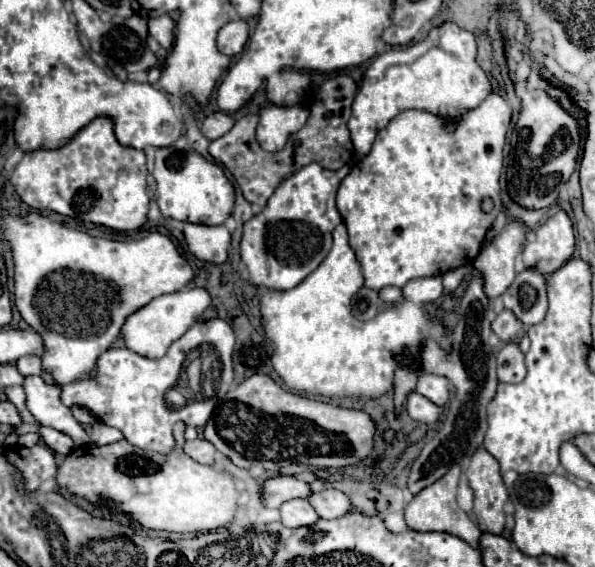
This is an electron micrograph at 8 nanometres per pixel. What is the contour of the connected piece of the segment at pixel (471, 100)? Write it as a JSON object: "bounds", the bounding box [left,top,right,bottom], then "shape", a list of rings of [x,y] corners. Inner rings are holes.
{"bounds":[349,23,493,159],"shape":[[[443,23],[431,31],[431,41],[421,41],[419,45],[423,45],[425,51],[419,47],[421,55],[411,63],[389,65],[383,69],[383,55],[371,61],[352,103],[349,119],[357,159],[363,159],[371,151],[377,131],[407,109],[421,109],[455,123],[461,115],[479,107],[483,99],[493,93],[489,77],[475,61],[477,41],[471,31],[459,29],[455,23]]]}

